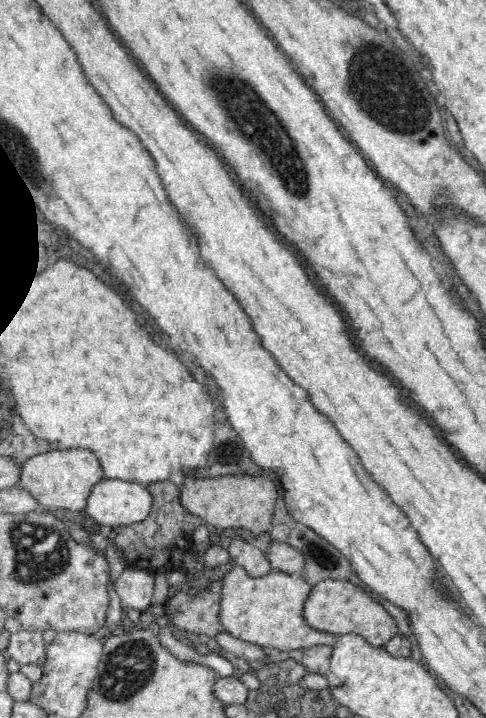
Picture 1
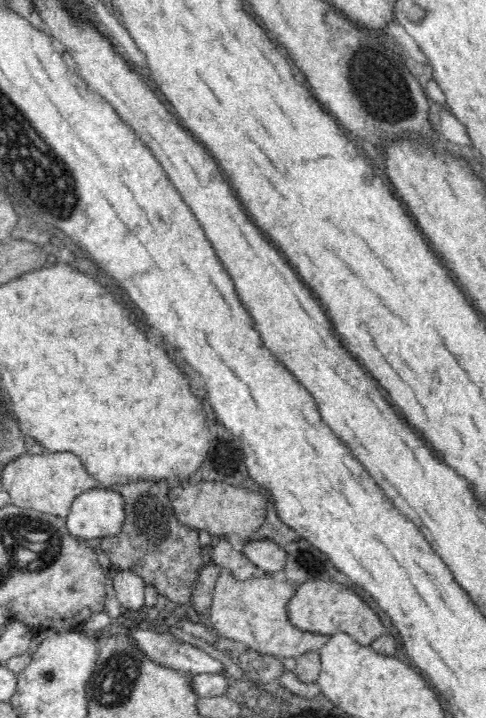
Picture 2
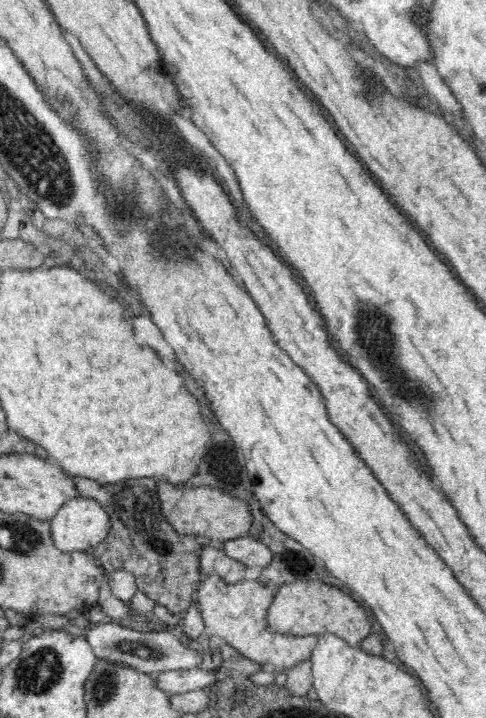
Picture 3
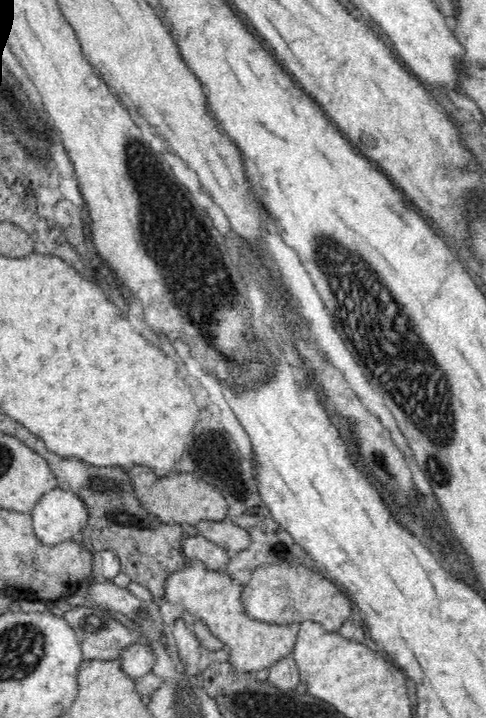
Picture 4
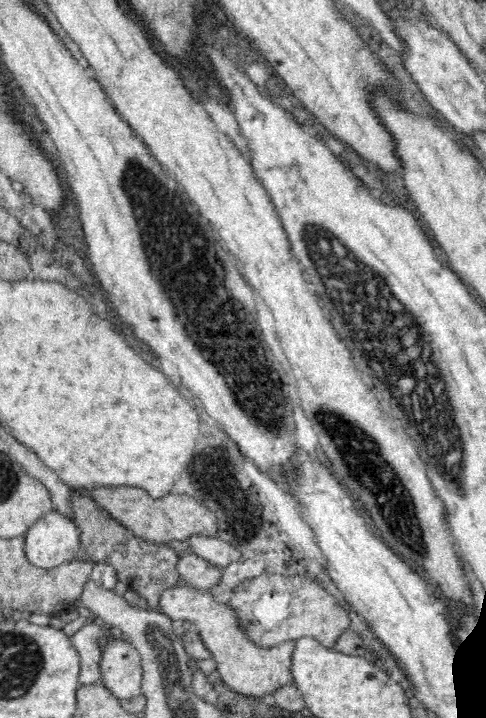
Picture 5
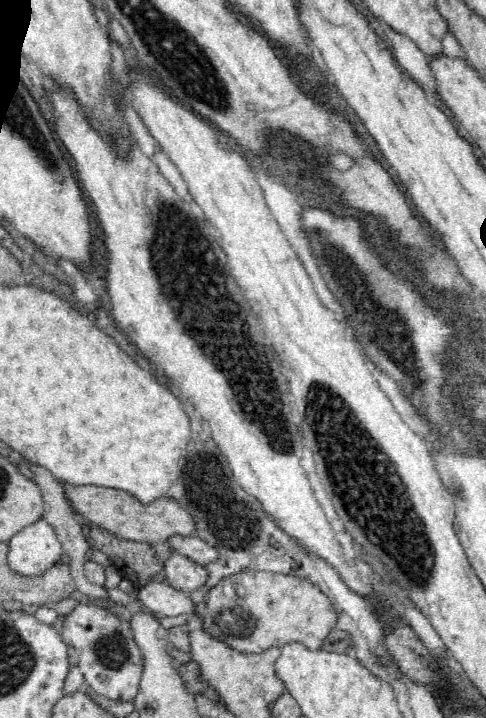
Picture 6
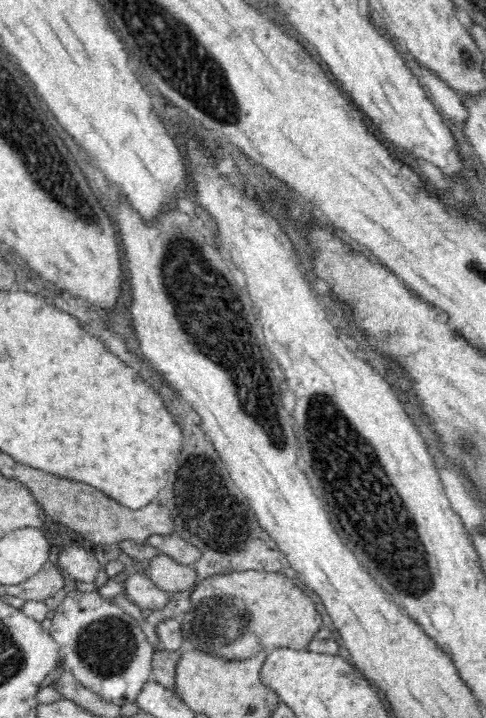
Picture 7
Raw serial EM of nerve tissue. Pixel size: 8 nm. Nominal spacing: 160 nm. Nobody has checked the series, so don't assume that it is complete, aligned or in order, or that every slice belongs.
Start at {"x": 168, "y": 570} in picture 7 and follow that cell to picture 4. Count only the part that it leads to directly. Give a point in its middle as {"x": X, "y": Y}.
{"x": 197, "y": 548}

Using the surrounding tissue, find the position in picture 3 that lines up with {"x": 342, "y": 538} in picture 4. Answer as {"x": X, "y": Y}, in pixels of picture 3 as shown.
{"x": 349, "y": 552}

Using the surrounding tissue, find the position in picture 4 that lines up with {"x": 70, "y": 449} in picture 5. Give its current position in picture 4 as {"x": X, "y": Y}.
{"x": 64, "y": 432}

